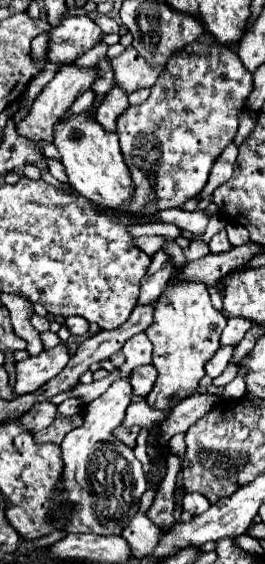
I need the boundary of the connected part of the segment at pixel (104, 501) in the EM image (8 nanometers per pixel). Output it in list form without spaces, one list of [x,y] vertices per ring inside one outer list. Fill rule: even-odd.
[[[130,375],[116,379],[106,393],[86,403],[84,421],[80,427],[70,431],[62,441],[64,477],[54,495],[54,509],[74,509],[64,527],[66,533],[98,533],[98,535],[120,535],[140,507],[140,497],[148,489],[144,469],[134,457],[134,451],[118,441],[112,431],[120,427],[126,407],[132,401]],[[102,463],[102,477],[100,477]]]

